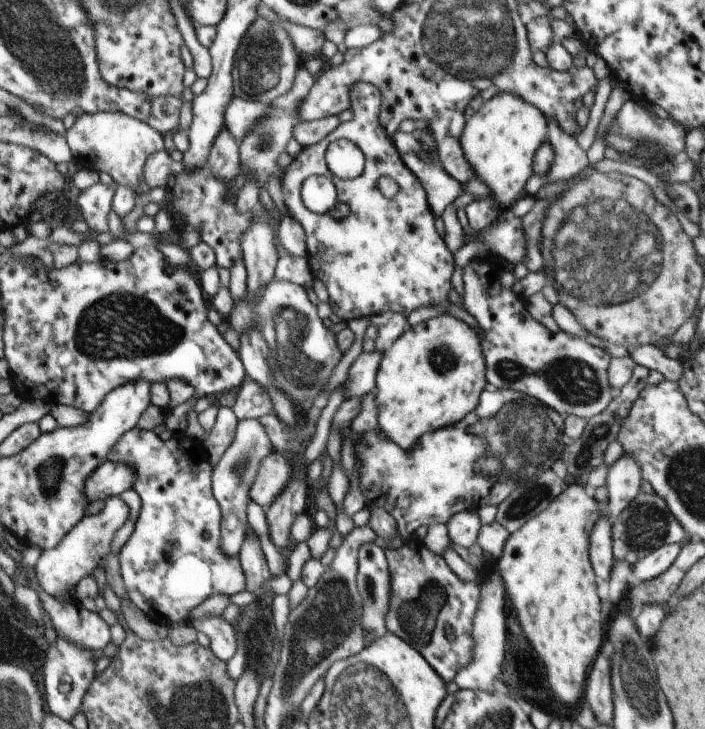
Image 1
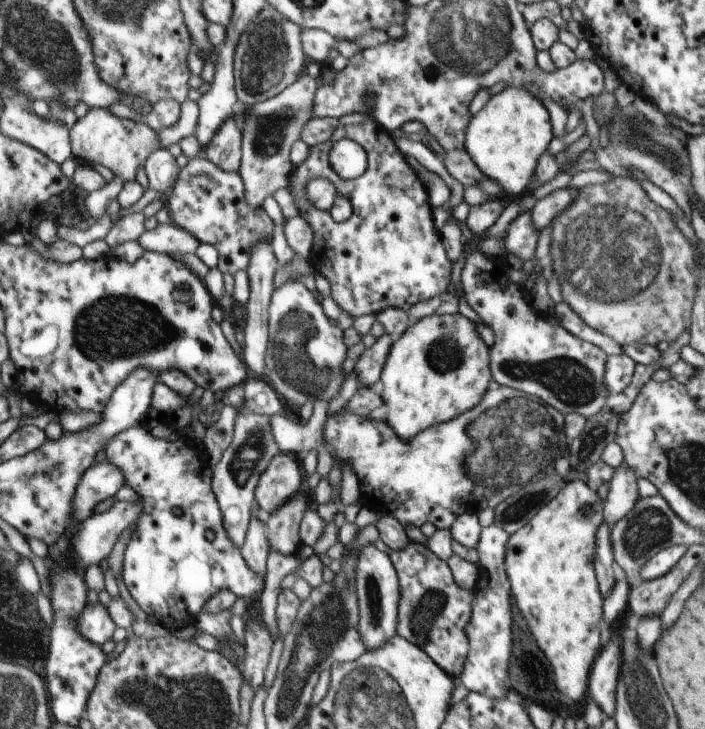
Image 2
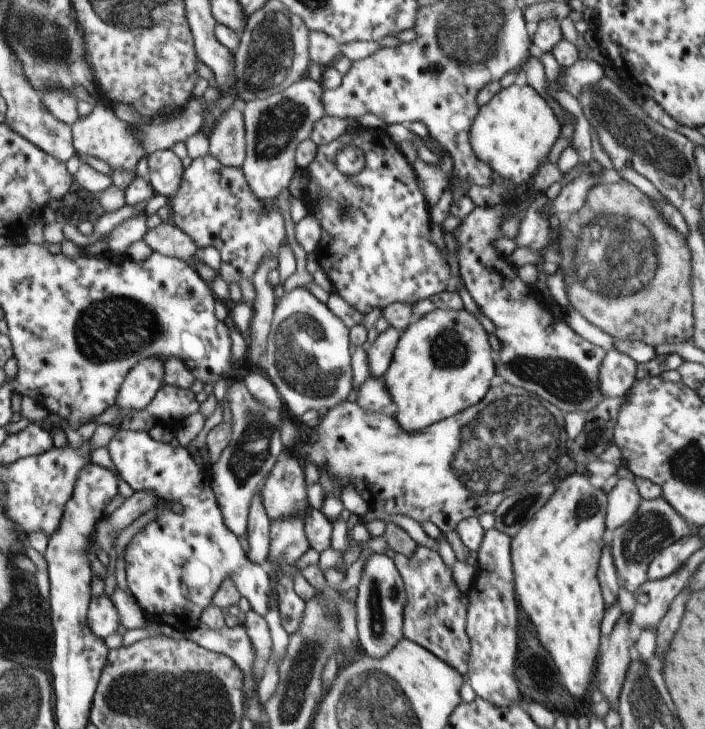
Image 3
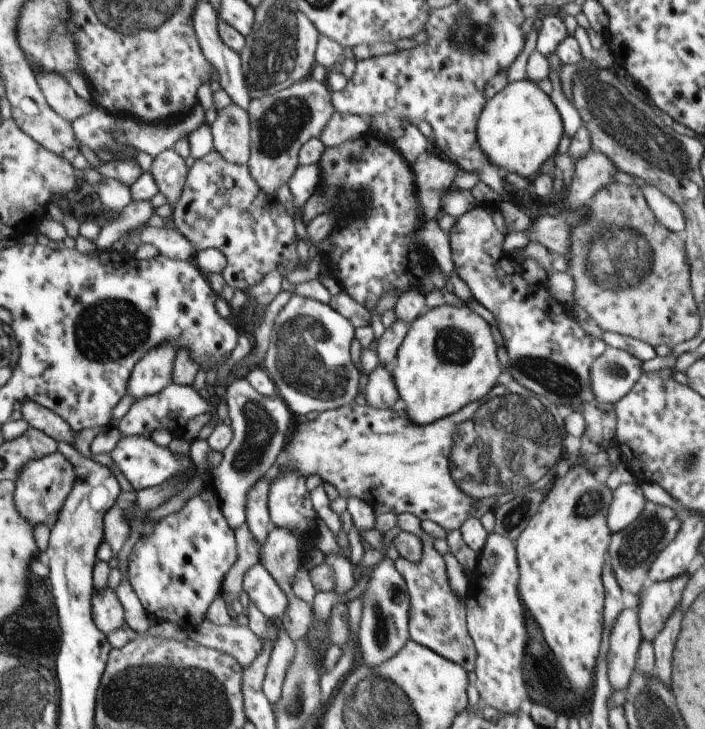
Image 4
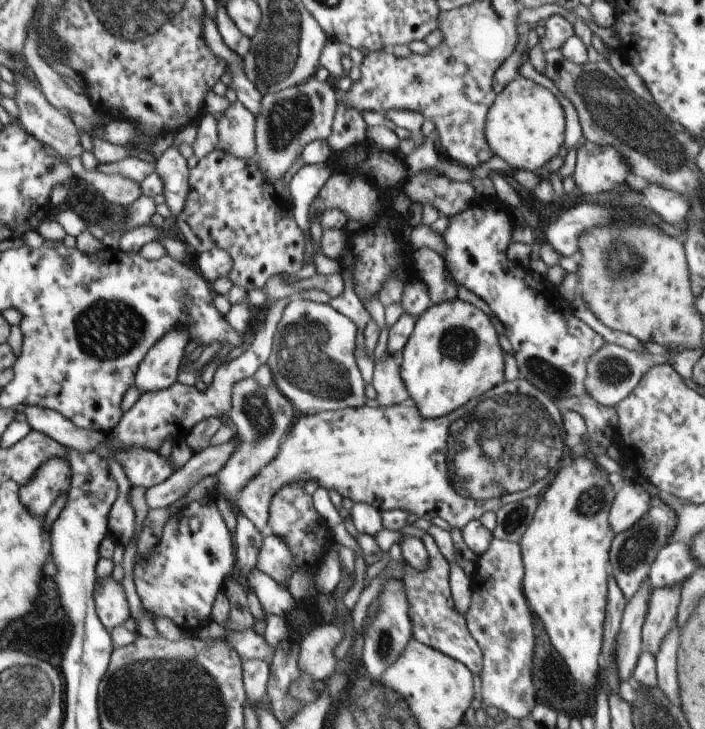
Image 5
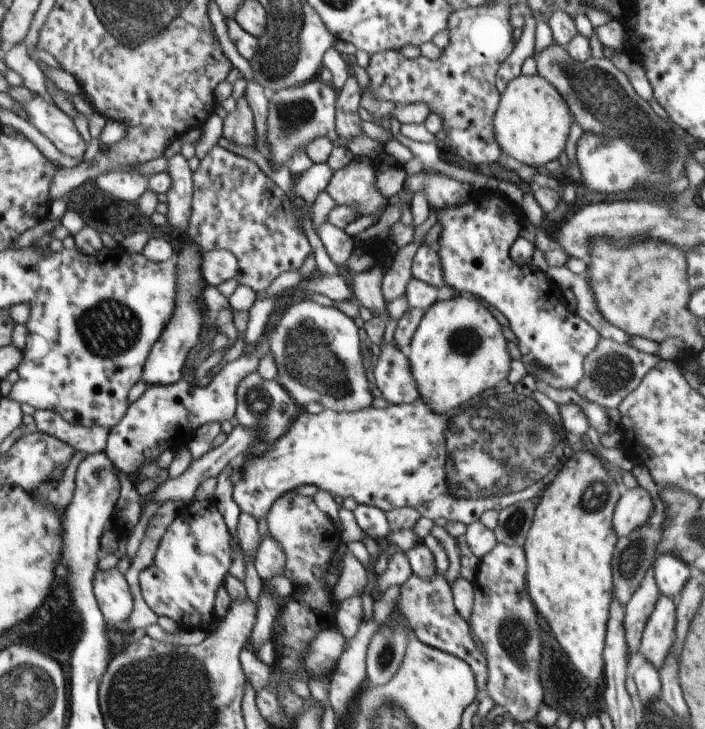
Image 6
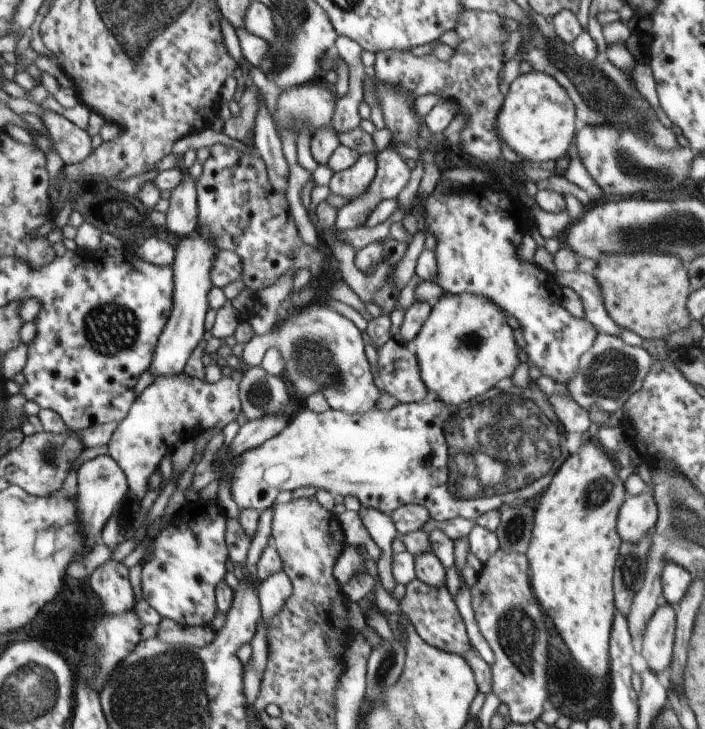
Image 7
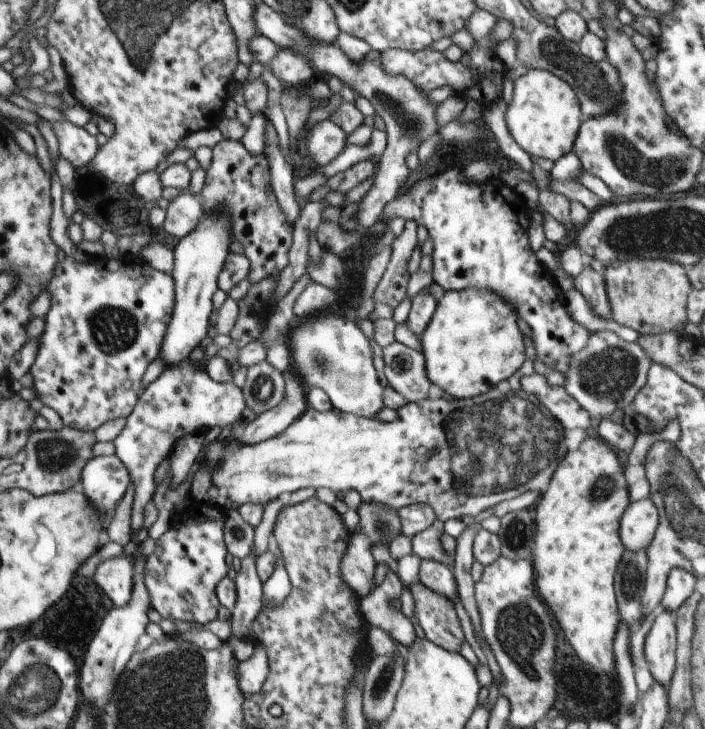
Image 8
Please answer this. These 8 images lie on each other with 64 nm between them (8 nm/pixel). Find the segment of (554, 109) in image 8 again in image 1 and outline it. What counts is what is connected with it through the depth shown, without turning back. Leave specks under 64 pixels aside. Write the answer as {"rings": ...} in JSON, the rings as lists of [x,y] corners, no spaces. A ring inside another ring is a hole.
{"rings":[[[513,92],[497,93],[489,100],[483,102],[480,110],[473,114],[465,122],[460,142],[464,156],[468,163],[474,168],[476,177],[484,184],[487,184],[493,194],[494,202],[499,206],[504,206],[507,211],[513,202],[517,202],[525,195],[525,186],[533,178],[533,160],[536,151],[547,140],[548,119],[533,104],[527,103],[521,96]]]}

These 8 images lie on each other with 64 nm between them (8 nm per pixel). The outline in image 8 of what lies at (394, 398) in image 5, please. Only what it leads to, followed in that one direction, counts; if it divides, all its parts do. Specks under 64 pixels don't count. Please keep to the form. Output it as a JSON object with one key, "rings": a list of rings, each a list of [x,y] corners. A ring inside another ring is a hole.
{"rings":[[[395,340],[383,348],[383,356],[386,363],[384,374],[388,385],[412,403],[428,397],[432,383],[426,372],[422,351],[408,348]]]}

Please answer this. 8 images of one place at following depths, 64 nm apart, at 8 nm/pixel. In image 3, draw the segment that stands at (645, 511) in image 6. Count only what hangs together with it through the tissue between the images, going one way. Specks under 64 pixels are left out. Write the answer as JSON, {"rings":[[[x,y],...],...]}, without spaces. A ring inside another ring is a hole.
{"rings":[[[620,479],[608,494],[605,516],[607,533],[624,526],[636,514],[642,499],[633,481]]]}

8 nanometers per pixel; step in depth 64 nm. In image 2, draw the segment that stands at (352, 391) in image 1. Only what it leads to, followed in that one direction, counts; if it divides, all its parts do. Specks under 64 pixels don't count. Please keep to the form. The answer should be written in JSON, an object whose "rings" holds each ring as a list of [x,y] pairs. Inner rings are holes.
{"rings":[[[384,333],[365,350],[364,354],[359,356],[354,370],[360,376],[360,387],[362,385],[372,387],[381,379],[381,372],[386,364],[391,346],[391,336]]]}

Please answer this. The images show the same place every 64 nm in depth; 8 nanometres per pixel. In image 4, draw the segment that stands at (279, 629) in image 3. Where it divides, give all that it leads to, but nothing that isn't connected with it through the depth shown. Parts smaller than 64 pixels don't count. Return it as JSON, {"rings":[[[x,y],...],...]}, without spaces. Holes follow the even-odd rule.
{"rings":[[[283,630],[274,642],[274,647],[267,666],[263,691],[271,705],[275,705],[281,697],[283,682],[296,654],[295,641]]]}

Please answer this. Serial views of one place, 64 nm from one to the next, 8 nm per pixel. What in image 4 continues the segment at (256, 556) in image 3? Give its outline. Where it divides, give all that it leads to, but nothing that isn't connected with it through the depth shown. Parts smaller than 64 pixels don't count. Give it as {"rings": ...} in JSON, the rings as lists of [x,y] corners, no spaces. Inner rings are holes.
{"rings":[[[262,477],[257,480],[247,492],[245,506],[245,522],[253,532],[257,543],[263,547],[264,541],[270,531],[275,527],[269,517],[268,495],[274,477]]]}

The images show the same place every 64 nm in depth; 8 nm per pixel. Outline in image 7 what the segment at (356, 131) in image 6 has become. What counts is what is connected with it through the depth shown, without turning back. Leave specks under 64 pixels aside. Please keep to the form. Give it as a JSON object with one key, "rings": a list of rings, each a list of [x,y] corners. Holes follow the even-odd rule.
{"rings":[[[348,36],[336,37],[334,52],[348,65],[348,94],[339,97],[335,104],[335,111],[331,120],[331,126],[338,133],[350,132],[360,124],[358,107],[363,101],[363,78],[368,71],[361,60],[362,46],[348,38]]]}

